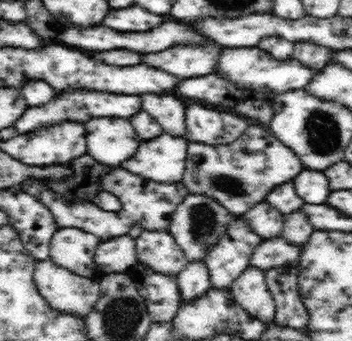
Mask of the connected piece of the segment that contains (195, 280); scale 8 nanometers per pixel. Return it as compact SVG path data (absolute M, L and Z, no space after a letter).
M203 261L187 263L187 266L175 276L181 304L199 298L211 289L209 271Z

